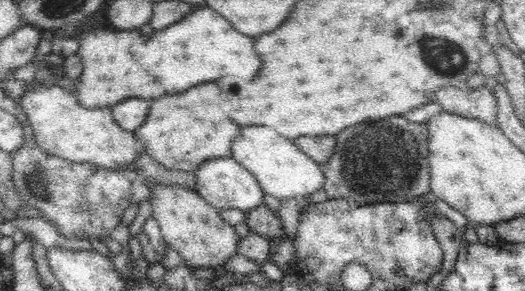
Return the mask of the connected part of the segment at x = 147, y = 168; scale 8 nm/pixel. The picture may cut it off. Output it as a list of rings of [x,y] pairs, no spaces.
[[[146,153],[137,156],[133,164],[139,167],[139,172],[129,175],[132,181],[131,204],[138,204],[144,200],[150,194],[153,185],[177,185],[193,190],[195,188],[194,172],[165,168]]]

